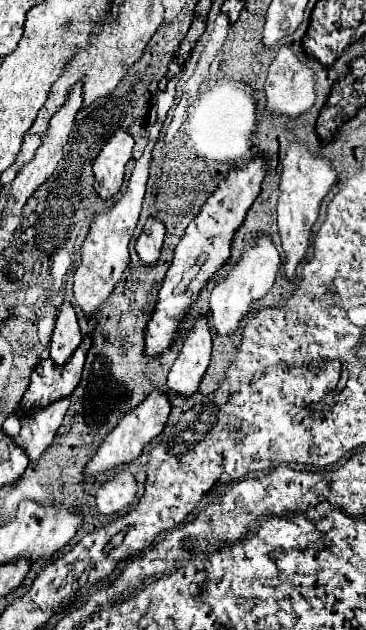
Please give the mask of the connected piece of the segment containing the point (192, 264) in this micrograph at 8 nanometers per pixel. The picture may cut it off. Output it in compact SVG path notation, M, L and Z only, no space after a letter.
M255 158L249 160L235 170L227 174L227 178L219 184L219 188L211 194L211 198L205 202L201 212L195 216L195 220L185 230L183 240L175 248L173 262L167 270L167 276L163 280L163 286L159 290L159 300L155 306L155 312L145 328L145 356L157 358L163 352L167 352L175 340L177 330L185 322L189 308L197 302L201 290L207 286L207 282L223 268L223 264L229 260L231 254L231 242L235 238L237 228L243 224L243 218L253 204L253 200L259 194L261 180L265 178L267 160Z

